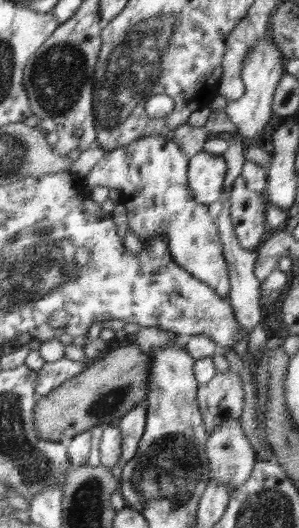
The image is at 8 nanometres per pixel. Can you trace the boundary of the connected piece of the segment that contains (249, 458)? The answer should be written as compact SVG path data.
M238 419L215 427L207 437L205 452L211 481L226 485L230 493L252 473L257 453Z

